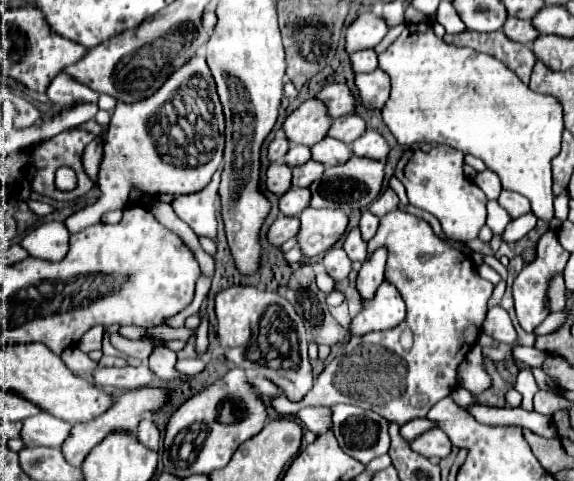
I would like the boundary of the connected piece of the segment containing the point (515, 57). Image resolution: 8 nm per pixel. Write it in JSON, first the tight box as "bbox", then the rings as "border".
{"bbox":[444,30,534,84],"border":[[[464,30],[460,34],[446,34],[444,40],[454,46],[468,46],[472,50],[490,54],[504,62],[524,84],[528,84],[532,66],[534,66],[534,52],[530,44],[520,44],[510,40],[504,32],[488,32],[480,34],[474,30]]]}

